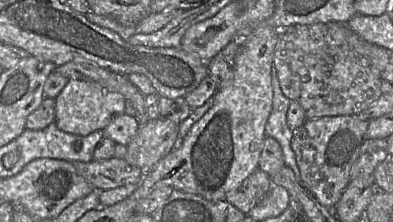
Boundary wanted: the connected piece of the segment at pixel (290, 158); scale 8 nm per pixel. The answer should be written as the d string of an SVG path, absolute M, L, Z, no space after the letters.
M273 65L271 82L273 88L273 105L270 117L265 126L265 134L267 137L274 138L280 144L285 166L294 172L296 180L301 184L299 168L295 154L291 148L294 131L289 128L286 118L291 100L283 94Z

